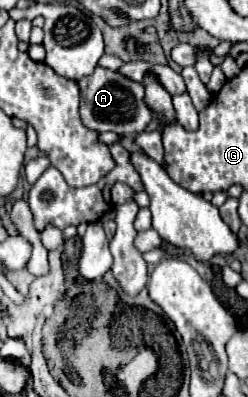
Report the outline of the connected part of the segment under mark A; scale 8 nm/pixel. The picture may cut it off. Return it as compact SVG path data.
M98 66L94 74L78 80L78 88L80 88L80 118L84 126L90 130L96 130L96 132L112 130L116 134L136 134L136 132L144 132L154 118L152 110L144 104L144 86L140 82L128 80L118 72Z

